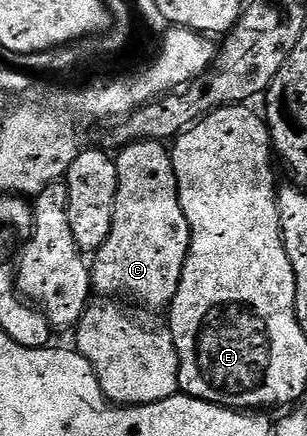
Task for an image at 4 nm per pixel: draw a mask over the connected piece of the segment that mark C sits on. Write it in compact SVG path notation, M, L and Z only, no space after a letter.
M141 139L121 148L117 156L118 192L116 205L112 213L112 233L108 233L108 241L96 252L90 268L90 282L93 290L102 297L122 297L127 295L146 307L169 308L176 297L176 289L180 285L180 277L184 273L184 261L190 248L190 230L184 217L184 209L180 209L178 186L174 176L174 166L170 160L170 151L161 142Z

